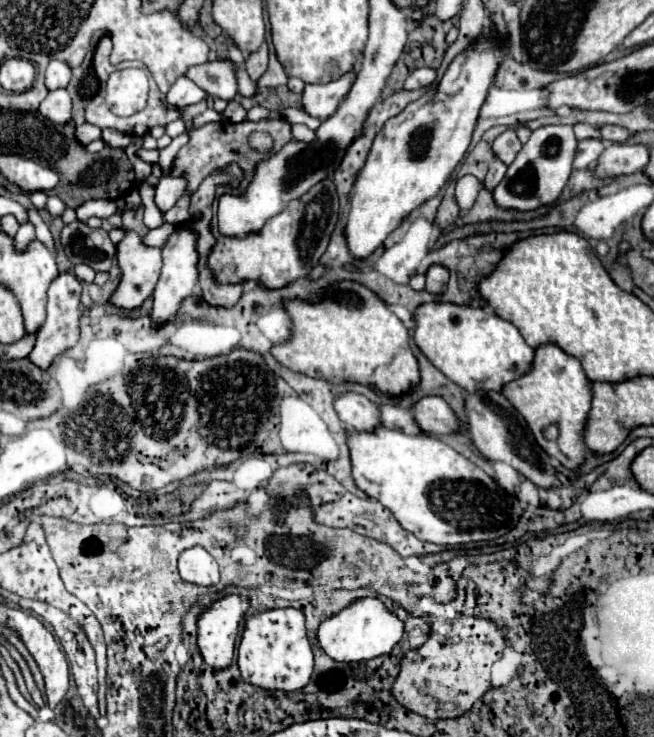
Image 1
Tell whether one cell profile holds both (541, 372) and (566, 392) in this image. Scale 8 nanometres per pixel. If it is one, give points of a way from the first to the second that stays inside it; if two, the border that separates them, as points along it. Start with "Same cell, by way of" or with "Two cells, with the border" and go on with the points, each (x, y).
Same cell, by way of (563, 394)

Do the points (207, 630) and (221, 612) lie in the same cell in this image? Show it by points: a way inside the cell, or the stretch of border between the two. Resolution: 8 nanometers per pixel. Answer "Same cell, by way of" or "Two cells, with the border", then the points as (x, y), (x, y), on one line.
Same cell, by way of (211, 621)

